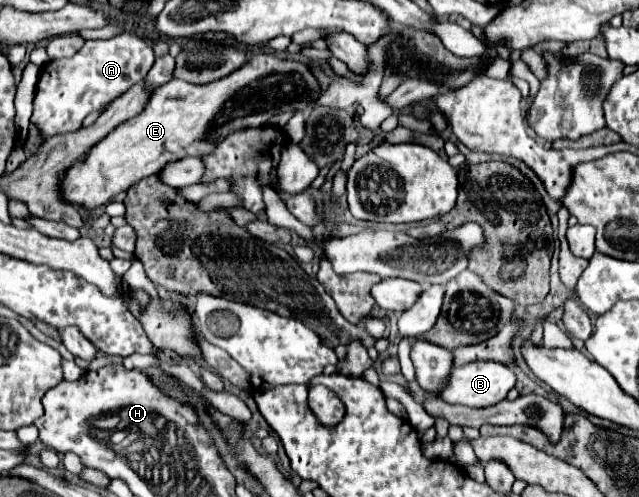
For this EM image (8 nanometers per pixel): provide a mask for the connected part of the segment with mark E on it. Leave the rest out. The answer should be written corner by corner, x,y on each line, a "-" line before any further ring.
259,53
249,59
243,67
229,73
223,79
217,79
213,83
205,85
193,85
187,81
169,81
161,85
153,99
149,99
145,111
111,131
103,141
99,141
89,153
87,159
77,163
69,169
69,173
63,175
61,189
63,199
67,199
71,205
83,205
87,209
95,209
109,199
117,197
119,193
127,191
133,183
155,175
157,167
163,167
165,163
171,163
173,159
183,159
187,155
201,157
207,151
211,151
221,139
225,139
229,133
245,129
245,127
263,127
267,121
283,111
301,111
311,101
315,101
321,95
321,85
311,73
311,67
307,61
293,61
285,57
277,57
273,53

